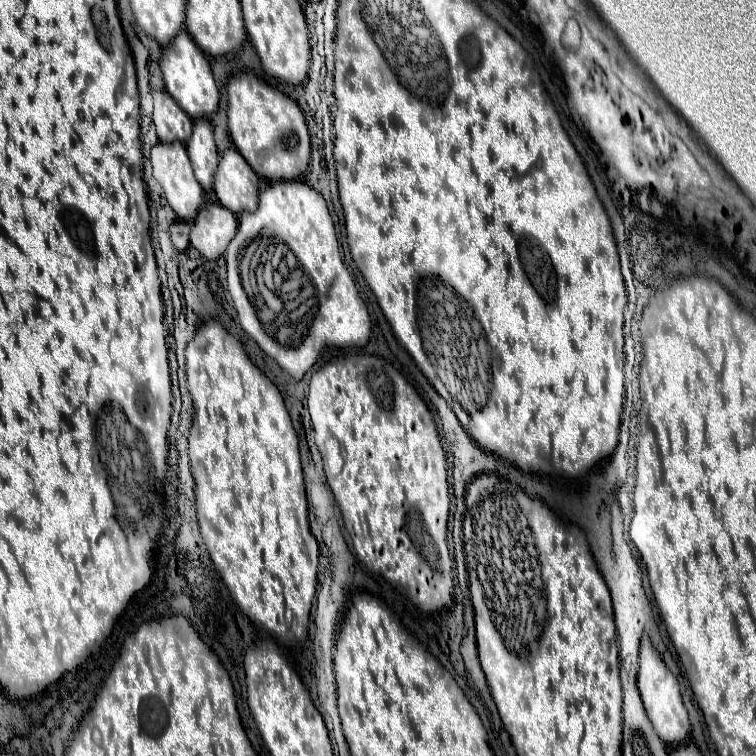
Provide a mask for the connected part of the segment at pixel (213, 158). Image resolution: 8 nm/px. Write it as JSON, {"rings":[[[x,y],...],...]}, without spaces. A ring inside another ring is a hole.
{"rings":[[[197,119],[193,125],[193,135],[187,143],[187,155],[191,159],[197,181],[205,191],[213,187],[213,177],[217,171],[219,153],[213,141],[213,127],[207,119]]]}

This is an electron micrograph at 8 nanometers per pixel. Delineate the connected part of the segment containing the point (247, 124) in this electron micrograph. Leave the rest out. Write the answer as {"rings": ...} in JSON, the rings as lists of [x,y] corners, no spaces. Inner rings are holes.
{"rings":[[[239,73],[227,83],[229,133],[251,169],[265,179],[297,179],[309,167],[311,141],[299,105],[255,73]]]}

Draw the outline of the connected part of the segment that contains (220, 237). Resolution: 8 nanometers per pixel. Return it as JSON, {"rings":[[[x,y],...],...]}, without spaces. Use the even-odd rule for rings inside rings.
{"rings":[[[205,205],[195,217],[191,245],[209,261],[221,257],[237,233],[237,217],[223,205]]]}

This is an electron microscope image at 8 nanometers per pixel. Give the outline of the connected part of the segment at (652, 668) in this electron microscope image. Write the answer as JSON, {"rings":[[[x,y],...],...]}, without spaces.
{"rings":[[[643,637],[641,651],[639,651],[637,687],[639,687],[639,691],[641,691],[641,699],[643,699],[647,717],[649,717],[649,721],[653,723],[653,729],[657,731],[657,735],[659,735],[667,745],[683,743],[683,741],[687,739],[687,735],[689,735],[689,717],[687,717],[687,709],[685,709],[683,699],[681,699],[679,683],[677,683],[677,677],[665,667],[661,655],[653,649],[649,637]]]}

